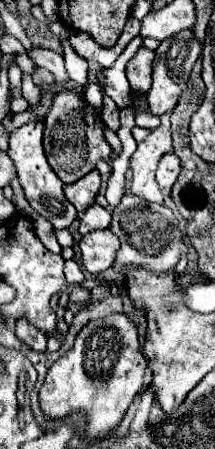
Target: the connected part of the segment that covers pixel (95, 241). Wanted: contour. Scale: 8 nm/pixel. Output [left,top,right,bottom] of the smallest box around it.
[81,229,119,273]

